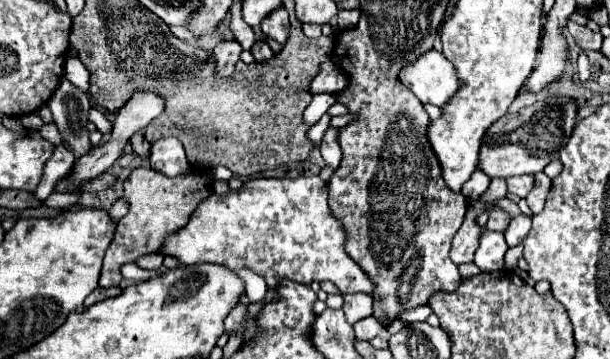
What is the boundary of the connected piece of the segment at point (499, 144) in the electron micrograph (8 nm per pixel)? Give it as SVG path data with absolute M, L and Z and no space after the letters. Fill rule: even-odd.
M553 96L535 102L515 114L503 116L483 138L479 152L479 170L489 178L509 178L519 174L537 174L555 160L561 148L567 144L573 128L577 124L577 104L571 96Z

